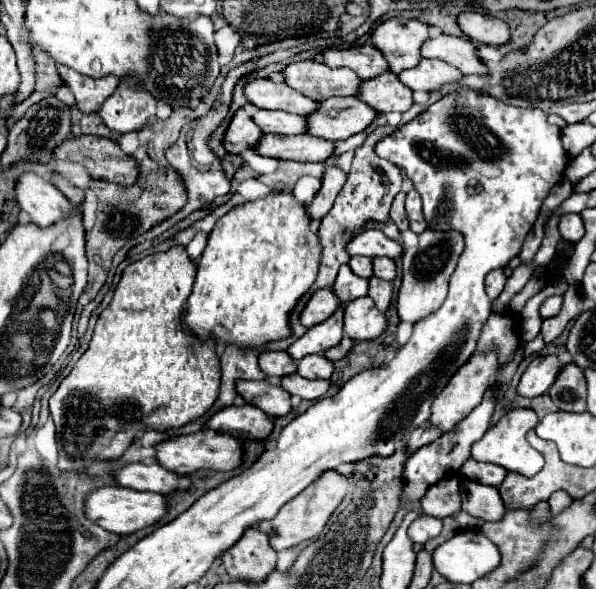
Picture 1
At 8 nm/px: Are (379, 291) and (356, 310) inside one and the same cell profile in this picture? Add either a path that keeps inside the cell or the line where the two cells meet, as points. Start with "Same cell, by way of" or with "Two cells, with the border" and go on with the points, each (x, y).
Two cells, with the border (368, 295), (375, 302), (376, 308), (378, 308), (380, 312), (384, 313)

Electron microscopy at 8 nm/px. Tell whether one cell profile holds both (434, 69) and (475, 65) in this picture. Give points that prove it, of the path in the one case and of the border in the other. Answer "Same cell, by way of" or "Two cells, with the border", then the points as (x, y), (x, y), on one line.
Two cells, with the border (423, 58), (443, 60), (458, 68), (463, 75)

